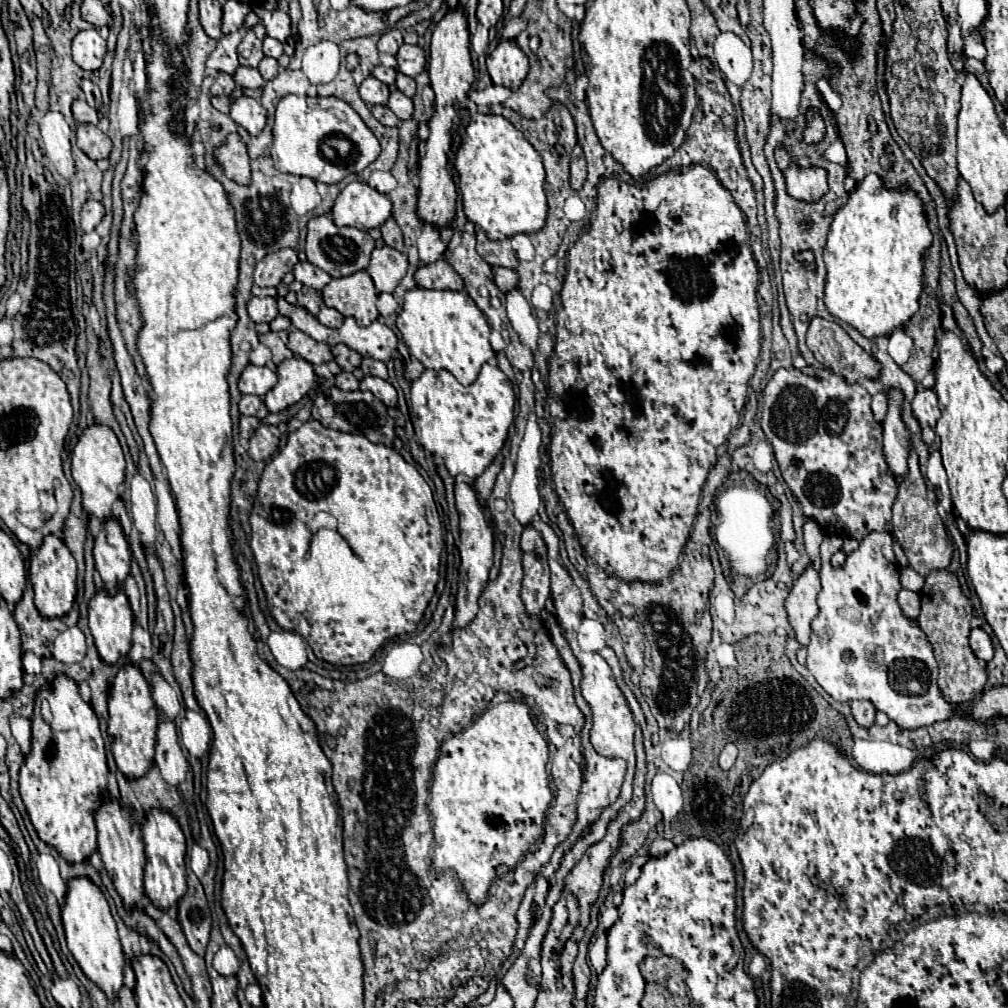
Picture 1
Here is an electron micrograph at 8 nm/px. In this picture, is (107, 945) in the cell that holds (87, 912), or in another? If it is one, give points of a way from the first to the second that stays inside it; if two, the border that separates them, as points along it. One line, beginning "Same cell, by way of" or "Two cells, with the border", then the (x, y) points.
Same cell, by way of (101, 929)

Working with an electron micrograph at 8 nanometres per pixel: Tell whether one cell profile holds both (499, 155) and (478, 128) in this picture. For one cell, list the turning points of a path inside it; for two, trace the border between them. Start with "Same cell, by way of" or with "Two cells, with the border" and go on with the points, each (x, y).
Same cell, by way of (488, 143)

